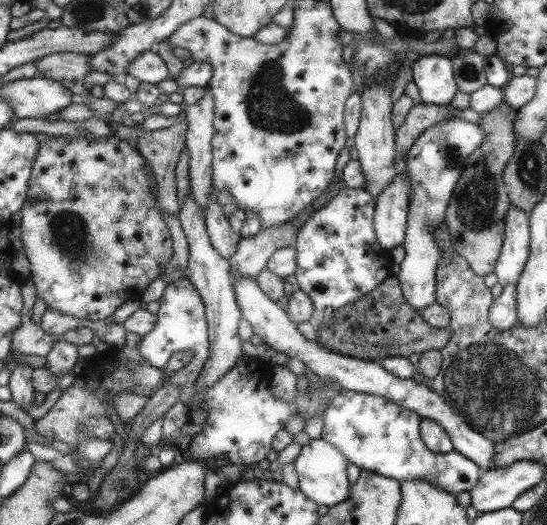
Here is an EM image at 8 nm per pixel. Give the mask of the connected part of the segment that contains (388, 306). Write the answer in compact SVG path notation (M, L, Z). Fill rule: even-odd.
M392 274L353 304L339 308L328 325L317 326L316 342L330 352L364 361L384 356L407 358L409 354L421 355L429 350L442 350L452 337L452 332L447 327L438 329L428 326L420 313L403 300L399 280Z

